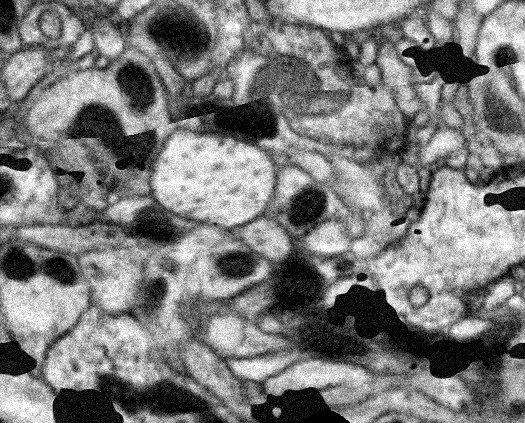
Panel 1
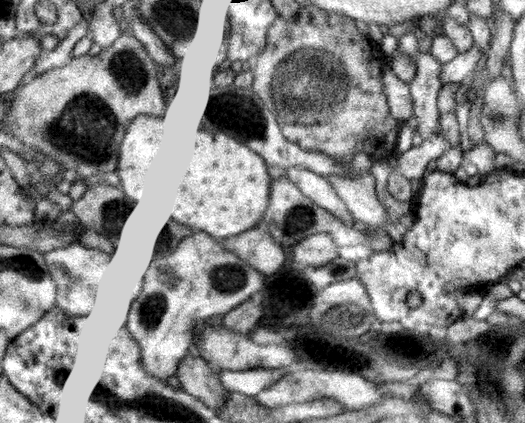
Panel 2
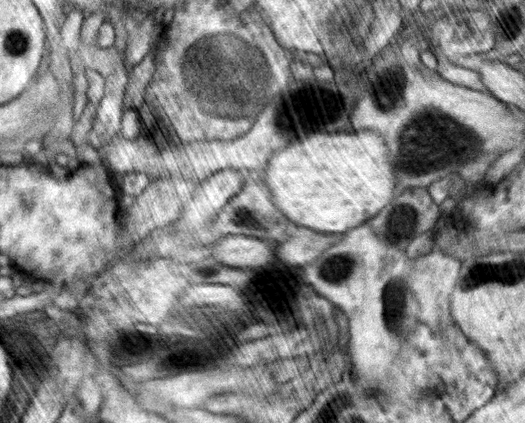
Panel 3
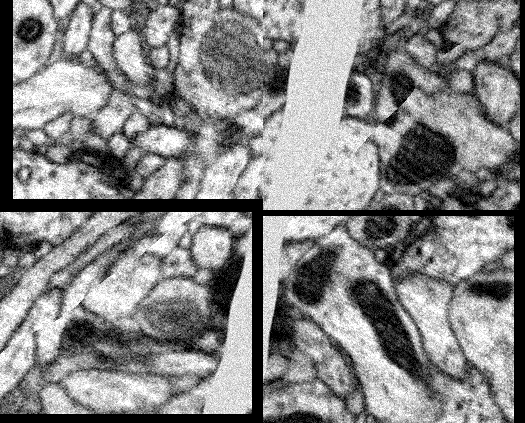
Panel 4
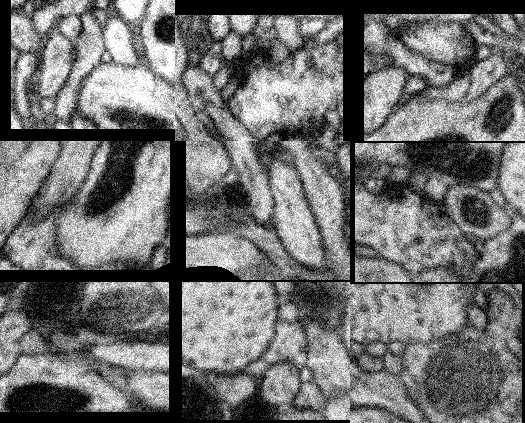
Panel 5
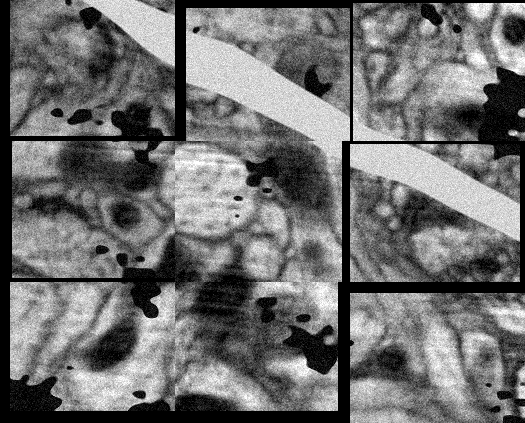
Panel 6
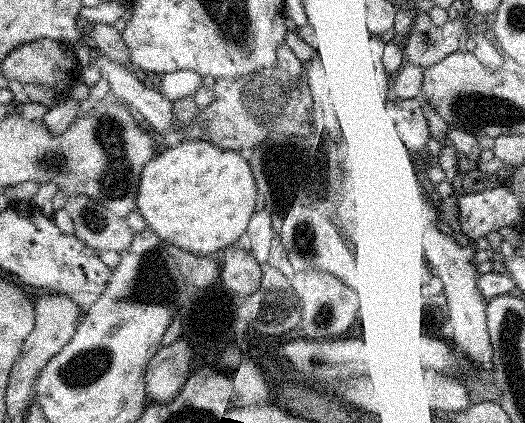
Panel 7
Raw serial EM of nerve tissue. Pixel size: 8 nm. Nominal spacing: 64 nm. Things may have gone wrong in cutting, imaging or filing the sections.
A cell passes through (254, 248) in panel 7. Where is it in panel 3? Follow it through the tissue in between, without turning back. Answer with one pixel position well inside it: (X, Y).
(252, 214)

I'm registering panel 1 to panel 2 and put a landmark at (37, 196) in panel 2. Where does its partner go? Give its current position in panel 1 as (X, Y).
(75, 198)

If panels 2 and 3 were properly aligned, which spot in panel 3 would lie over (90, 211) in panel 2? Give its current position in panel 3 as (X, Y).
(425, 216)

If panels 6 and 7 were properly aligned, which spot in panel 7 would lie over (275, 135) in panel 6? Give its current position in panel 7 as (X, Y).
(256, 127)

